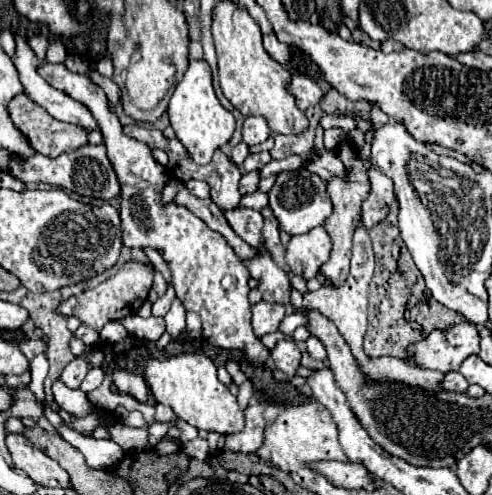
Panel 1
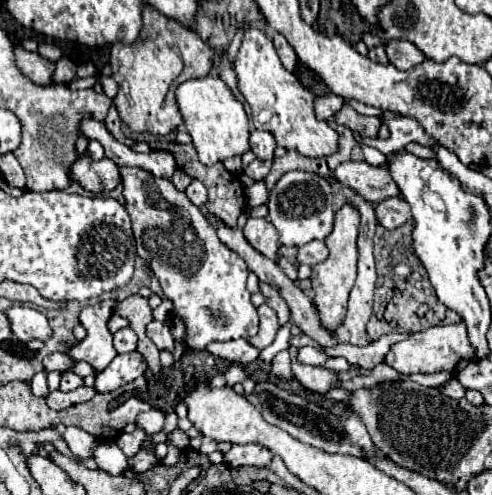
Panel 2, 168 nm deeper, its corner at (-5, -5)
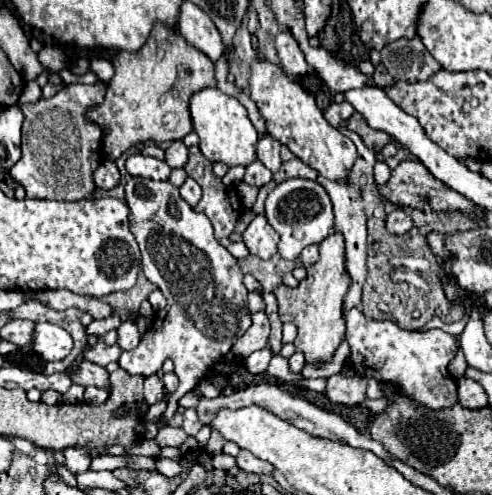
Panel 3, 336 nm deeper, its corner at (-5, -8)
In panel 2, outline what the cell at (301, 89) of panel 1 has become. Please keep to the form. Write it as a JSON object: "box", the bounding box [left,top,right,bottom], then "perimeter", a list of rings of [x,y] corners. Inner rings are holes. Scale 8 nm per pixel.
{"box":[314,93,344,121],"perimeter":[[[332,93],[330,95],[324,95],[324,97],[318,97],[316,101],[314,101],[314,109],[316,109],[316,117],[318,119],[322,119],[322,121],[326,121],[328,117],[332,117],[334,113],[338,113],[340,109],[342,109],[342,105],[344,105],[344,99],[342,97],[334,97]]]}

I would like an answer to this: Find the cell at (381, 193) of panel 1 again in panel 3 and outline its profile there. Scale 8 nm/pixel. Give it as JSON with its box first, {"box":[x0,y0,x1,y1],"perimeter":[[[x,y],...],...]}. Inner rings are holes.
{"box":[386,208,412,234],"perimeter":[[[396,208],[386,216],[386,230],[390,234],[406,234],[412,226],[412,216],[404,208]]]}

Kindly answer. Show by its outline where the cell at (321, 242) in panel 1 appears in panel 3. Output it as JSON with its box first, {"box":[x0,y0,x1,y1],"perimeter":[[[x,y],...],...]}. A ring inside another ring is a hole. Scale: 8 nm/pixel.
{"box":[300,244,318,268],"perimeter":[[[310,244],[310,246],[306,246],[306,248],[302,250],[302,254],[300,254],[300,260],[302,260],[304,268],[312,266],[312,264],[318,260],[318,246],[316,246],[316,244]]]}

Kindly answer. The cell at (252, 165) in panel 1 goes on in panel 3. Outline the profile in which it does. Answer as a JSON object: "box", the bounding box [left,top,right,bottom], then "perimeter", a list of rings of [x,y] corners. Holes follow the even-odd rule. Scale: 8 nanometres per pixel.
{"box":[244,160,272,186],"perimeter":[[[254,160],[250,166],[246,166],[246,174],[244,174],[244,182],[250,184],[250,186],[264,186],[272,180],[272,172],[260,162],[260,160]]]}

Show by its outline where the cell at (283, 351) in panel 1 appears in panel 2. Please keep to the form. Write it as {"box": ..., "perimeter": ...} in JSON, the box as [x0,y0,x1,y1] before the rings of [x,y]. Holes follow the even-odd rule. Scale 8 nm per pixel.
{"box":[290,347,338,393],"perimeter":[[[290,347],[290,357],[292,357],[292,371],[294,371],[294,377],[310,391],[316,391],[316,393],[328,393],[336,381],[338,381],[338,373],[336,371],[330,371],[330,369],[322,369],[322,367],[312,367],[312,365],[302,365],[296,361],[296,353],[298,349],[296,347]]]}

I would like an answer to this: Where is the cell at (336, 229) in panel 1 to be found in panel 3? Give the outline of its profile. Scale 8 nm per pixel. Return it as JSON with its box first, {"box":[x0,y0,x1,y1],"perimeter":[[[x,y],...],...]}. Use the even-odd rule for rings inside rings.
{"box":[274,232,350,362],"perimeter":[[[332,232],[326,240],[320,242],[320,260],[308,268],[308,276],[300,282],[298,288],[288,288],[280,284],[274,294],[278,298],[278,312],[282,322],[294,322],[298,326],[298,336],[294,346],[306,356],[306,362],[330,360],[338,344],[344,340],[346,322],[342,314],[344,296],[350,288],[350,274],[346,270],[346,246],[342,232]]]}

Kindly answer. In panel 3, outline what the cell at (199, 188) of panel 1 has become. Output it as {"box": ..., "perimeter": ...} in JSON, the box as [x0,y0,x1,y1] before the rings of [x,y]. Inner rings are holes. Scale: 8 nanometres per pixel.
{"box":[180,178,202,208],"perimeter":[[[188,178],[188,180],[180,186],[180,196],[194,208],[194,206],[198,204],[200,196],[202,196],[202,188],[200,188],[192,178]]]}

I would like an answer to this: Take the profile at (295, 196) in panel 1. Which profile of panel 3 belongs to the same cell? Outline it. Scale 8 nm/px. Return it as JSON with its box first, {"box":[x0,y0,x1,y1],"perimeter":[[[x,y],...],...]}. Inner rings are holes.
{"box":[266,178,334,260],"perimeter":[[[290,178],[280,182],[266,198],[266,218],[280,234],[278,252],[286,260],[296,260],[308,244],[320,244],[334,228],[334,214],[328,192],[318,182],[306,178]]]}

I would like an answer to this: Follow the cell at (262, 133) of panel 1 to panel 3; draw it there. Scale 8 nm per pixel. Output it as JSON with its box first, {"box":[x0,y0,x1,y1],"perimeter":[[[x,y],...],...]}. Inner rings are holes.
{"box":[256,136,282,172],"perimeter":[[[260,136],[258,138],[258,144],[256,144],[256,154],[258,154],[258,160],[272,172],[276,172],[282,164],[280,160],[280,142],[272,136]]]}

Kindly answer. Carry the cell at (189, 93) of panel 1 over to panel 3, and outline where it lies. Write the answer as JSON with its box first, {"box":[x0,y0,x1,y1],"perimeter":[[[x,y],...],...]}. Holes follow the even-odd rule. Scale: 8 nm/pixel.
{"box":[190,88,258,166],"perimeter":[[[202,88],[192,94],[190,98],[190,114],[194,132],[200,138],[200,150],[210,162],[224,162],[228,166],[248,166],[256,160],[256,140],[258,134],[248,118],[246,108],[234,98],[218,88]]]}

